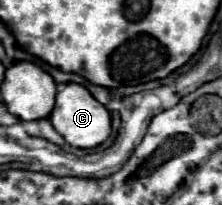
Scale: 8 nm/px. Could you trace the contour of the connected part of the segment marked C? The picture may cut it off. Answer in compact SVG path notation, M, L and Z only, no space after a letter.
M78 83L60 85L60 91L56 95L56 105L50 113L50 123L54 125L54 129L60 135L64 135L68 145L80 147L80 149L98 147L110 135L110 113L108 113L108 109L102 103L98 103L86 87L82 87Z

